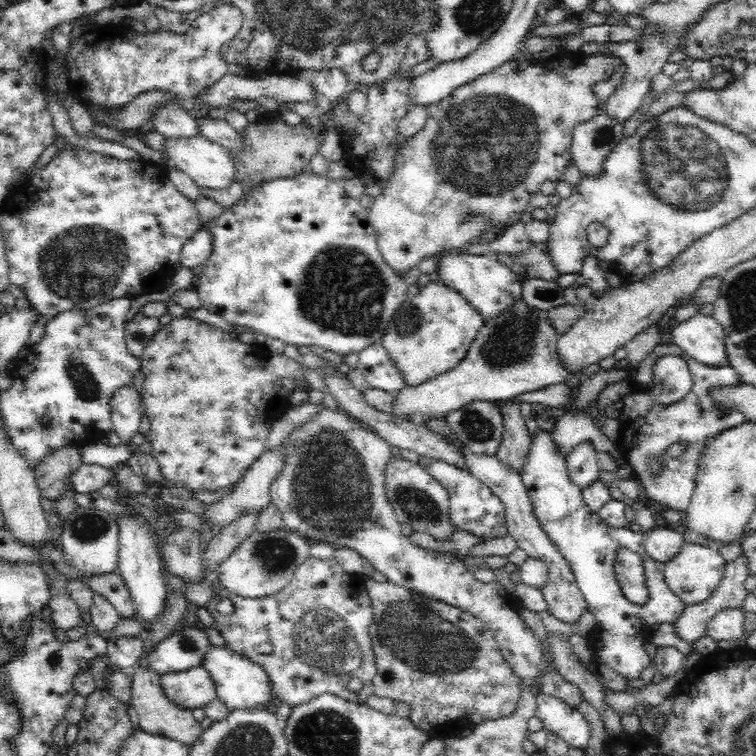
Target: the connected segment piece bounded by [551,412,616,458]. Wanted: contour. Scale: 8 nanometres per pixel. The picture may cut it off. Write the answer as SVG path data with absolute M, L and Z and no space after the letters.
M566 413L561 416L551 431L557 454L566 458L582 442L590 441L596 452L616 453L616 445L595 426L586 414Z

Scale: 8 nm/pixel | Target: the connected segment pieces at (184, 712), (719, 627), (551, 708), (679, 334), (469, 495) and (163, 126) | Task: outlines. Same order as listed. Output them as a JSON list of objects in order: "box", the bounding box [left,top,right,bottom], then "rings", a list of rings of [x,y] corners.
[{"box":[131,665,203,747],"rings":[[[141,665],[140,667],[134,666],[131,675],[133,696],[131,704],[138,713],[139,728],[148,734],[178,740],[191,747],[203,731],[200,722],[194,719],[191,710],[176,706],[170,699],[164,697],[160,685],[161,674],[154,673],[154,671]]]},{"box":[704,608,748,642],"rings":[[[724,608],[706,622],[704,636],[710,636],[712,640],[727,640],[729,642],[745,641],[748,637],[744,634],[743,609]]]},{"box":[535,693,592,750],"rings":[[[540,693],[536,700],[535,716],[542,722],[543,729],[557,732],[570,747],[584,750],[592,728],[578,709],[550,694]]]},{"box":[671,313,728,366],"rings":[[[696,313],[671,330],[672,344],[679,346],[694,360],[709,366],[728,365],[725,334],[713,315]]]},{"box":[418,456,508,539],"rings":[[[424,456],[419,457],[418,464],[448,491],[451,519],[457,528],[474,533],[479,537],[486,537],[486,539],[506,537],[508,535],[505,508],[502,501],[469,471],[459,470],[440,460],[432,460]]]},{"box":[151,103,199,139],"rings":[[[166,103],[151,118],[154,132],[166,139],[190,139],[199,135],[197,119],[176,103]]]}]

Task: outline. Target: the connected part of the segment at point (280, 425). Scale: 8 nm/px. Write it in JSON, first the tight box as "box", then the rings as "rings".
{"box":[264,404,325,450],"rings":[[[306,404],[288,408],[288,410],[280,415],[281,417],[274,422],[274,426],[272,426],[272,430],[270,430],[270,434],[268,434],[266,442],[264,442],[264,444],[266,444],[265,450],[274,450],[276,446],[280,446],[294,429],[301,427],[309,419],[316,416],[322,409],[325,409],[323,404]]]}

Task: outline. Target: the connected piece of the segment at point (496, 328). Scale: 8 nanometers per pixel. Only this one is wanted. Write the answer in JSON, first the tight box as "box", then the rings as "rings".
{"box":[390,298,566,424],"rings":[[[518,298],[510,308],[484,320],[466,356],[454,368],[418,386],[406,386],[396,391],[390,414],[399,422],[426,424],[430,420],[445,420],[448,414],[464,408],[466,404],[496,404],[564,383],[566,371],[560,367],[556,351],[558,338],[547,310],[530,308],[523,298]]]}

